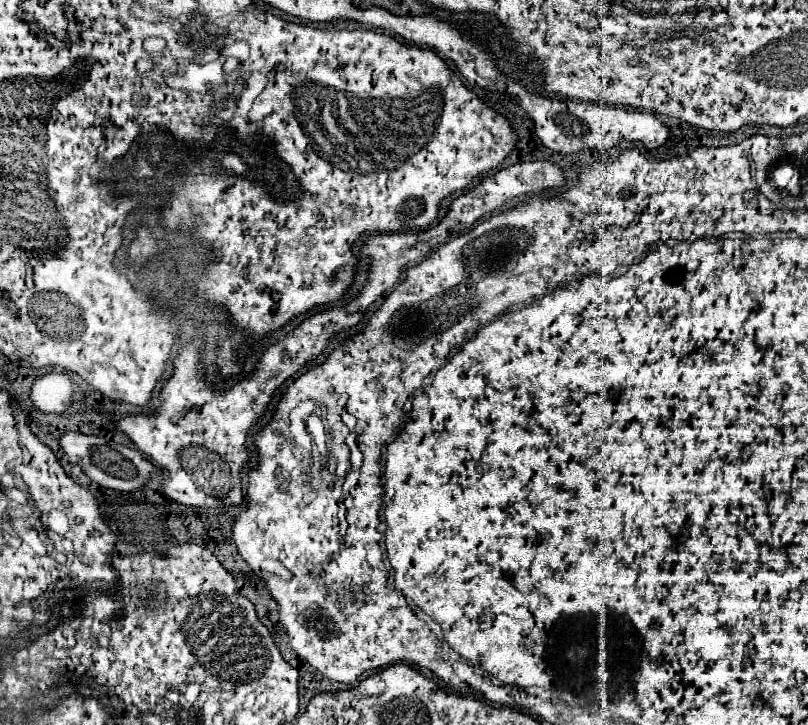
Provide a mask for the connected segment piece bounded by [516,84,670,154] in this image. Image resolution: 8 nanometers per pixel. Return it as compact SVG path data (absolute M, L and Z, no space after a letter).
M516 84L516 94L520 94L520 104L526 110L526 114L534 120L536 136L542 140L542 144L550 150L568 154L578 152L584 148L612 148L620 144L622 140L628 142L642 142L646 148L658 148L668 140L668 128L648 112L638 110L624 110L624 108L612 108L612 106L600 106L592 102L562 102L548 96L538 96L532 92L526 92Z

